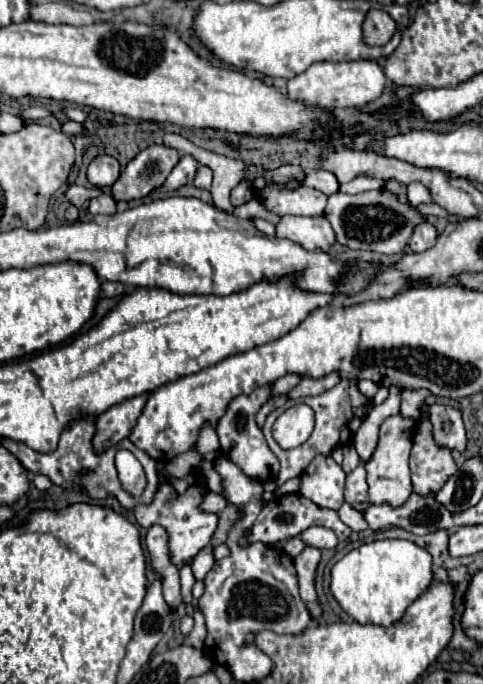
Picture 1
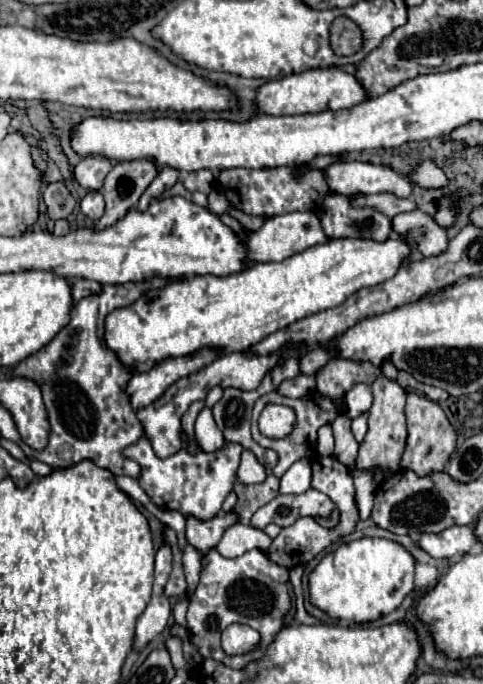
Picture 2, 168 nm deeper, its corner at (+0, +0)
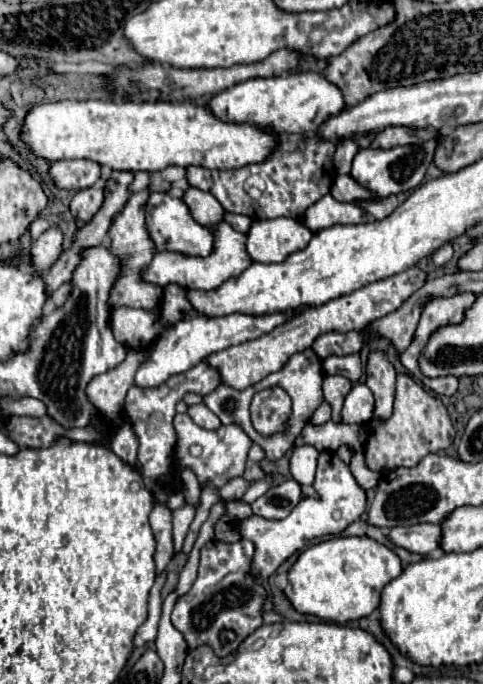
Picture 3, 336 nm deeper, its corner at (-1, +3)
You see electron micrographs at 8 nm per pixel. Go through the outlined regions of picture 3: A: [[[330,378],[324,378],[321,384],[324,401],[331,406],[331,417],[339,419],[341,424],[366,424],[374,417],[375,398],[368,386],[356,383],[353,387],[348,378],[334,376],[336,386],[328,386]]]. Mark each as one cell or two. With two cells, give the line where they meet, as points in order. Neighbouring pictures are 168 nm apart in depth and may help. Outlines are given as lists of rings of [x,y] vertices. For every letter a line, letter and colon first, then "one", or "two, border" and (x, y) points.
A: two, border (352, 386), (343, 399), (339, 419)

